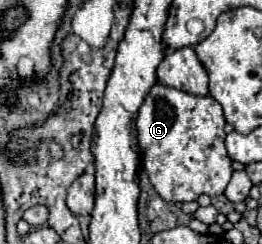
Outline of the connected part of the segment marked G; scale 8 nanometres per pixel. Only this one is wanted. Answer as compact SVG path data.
M156 83L148 91L136 119L138 147L142 153L142 167L146 169L150 183L154 185L154 189L160 193L162 199L184 203L184 201L196 201L202 193L210 197L224 193L232 175L232 167L230 167L232 161L224 147L224 139L226 139L224 125L226 121L222 115L222 107L210 95L198 97L198 95L190 95L186 91L178 91L162 83Z

